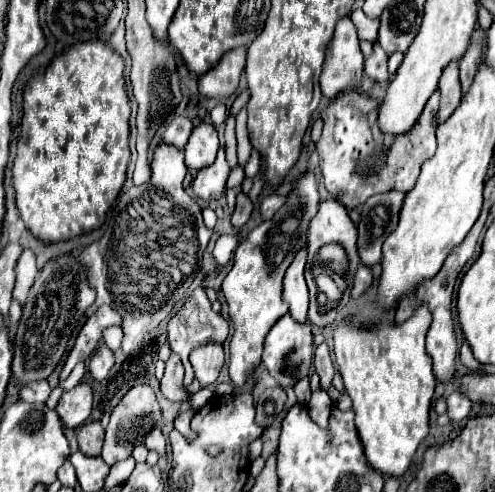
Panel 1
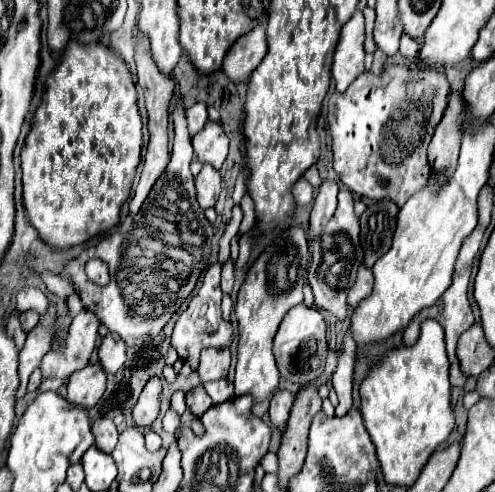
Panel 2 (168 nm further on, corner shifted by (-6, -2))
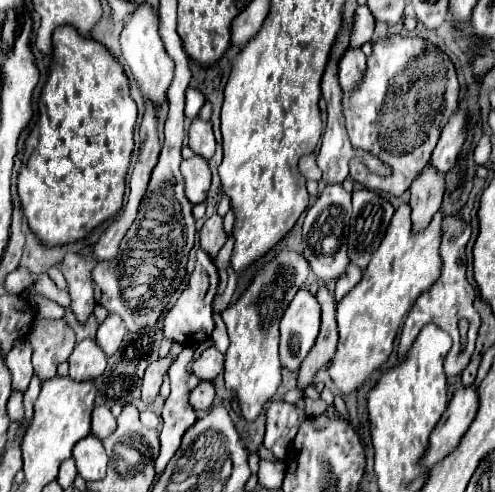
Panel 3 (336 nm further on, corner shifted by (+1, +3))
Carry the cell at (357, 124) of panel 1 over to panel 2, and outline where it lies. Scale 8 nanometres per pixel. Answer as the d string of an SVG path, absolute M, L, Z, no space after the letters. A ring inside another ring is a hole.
M389 65L381 75L365 71L345 93L335 91L329 97L327 123L339 181L361 197L391 199L403 207L413 193L427 185L427 145L443 119L449 93L445 71L407 65ZM379 177L387 177L389 183L379 185Z

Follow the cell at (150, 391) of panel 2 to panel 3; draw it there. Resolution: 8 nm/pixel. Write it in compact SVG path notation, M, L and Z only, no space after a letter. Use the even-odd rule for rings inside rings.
M162 358L162 360L156 360L152 362L148 368L146 368L146 374L144 374L144 384L142 384L142 402L148 406L154 402L154 398L158 396L158 390L160 390L160 384L162 384L162 378L164 374L168 372L172 360L170 358Z

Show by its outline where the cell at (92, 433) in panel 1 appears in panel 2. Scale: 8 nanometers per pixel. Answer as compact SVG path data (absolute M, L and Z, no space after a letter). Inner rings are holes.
M99 417L93 423L93 435L95 435L95 445L103 453L111 453L113 447L117 445L117 439L119 439L117 427L115 427L113 419L109 419L109 417Z

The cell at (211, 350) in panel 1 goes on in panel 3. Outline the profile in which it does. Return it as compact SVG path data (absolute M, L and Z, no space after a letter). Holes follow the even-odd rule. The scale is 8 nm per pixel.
M210 346L198 356L198 360L194 360L192 374L196 374L202 380L214 380L222 372L222 368L224 368L224 356L214 346Z

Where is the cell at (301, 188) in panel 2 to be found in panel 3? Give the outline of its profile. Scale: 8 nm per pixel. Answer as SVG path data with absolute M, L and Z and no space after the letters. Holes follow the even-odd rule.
M308 154L308 156L300 158L298 170L306 180L320 180L320 170L316 166L316 154Z

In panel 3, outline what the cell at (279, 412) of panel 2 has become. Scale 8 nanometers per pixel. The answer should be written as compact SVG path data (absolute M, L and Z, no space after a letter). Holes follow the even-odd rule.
M272 402L266 410L266 438L264 446L282 462L286 460L298 426L306 420L304 410L290 402Z

